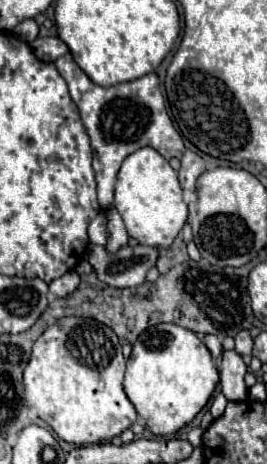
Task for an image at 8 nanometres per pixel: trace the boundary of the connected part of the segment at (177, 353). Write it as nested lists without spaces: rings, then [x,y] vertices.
[[[161,323],[143,331],[127,361],[123,389],[155,435],[173,435],[195,419],[219,383],[219,373],[205,343],[185,327]]]

